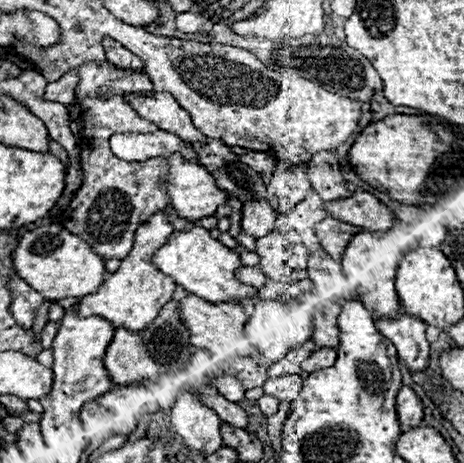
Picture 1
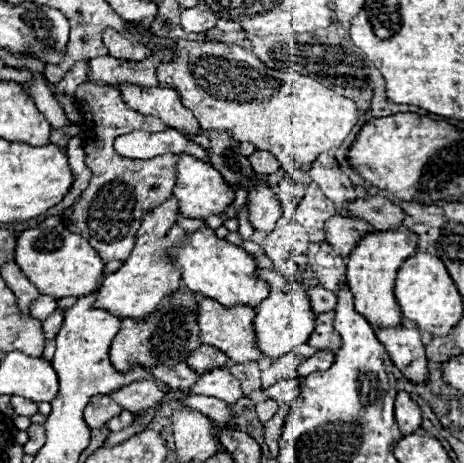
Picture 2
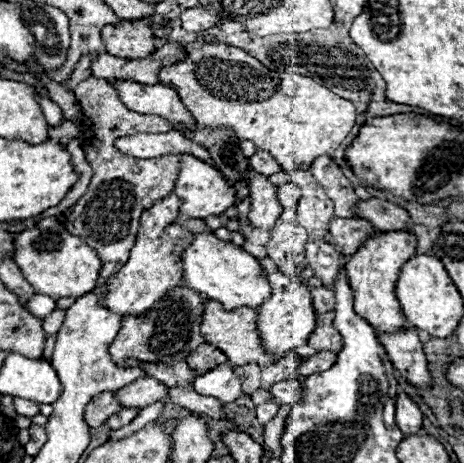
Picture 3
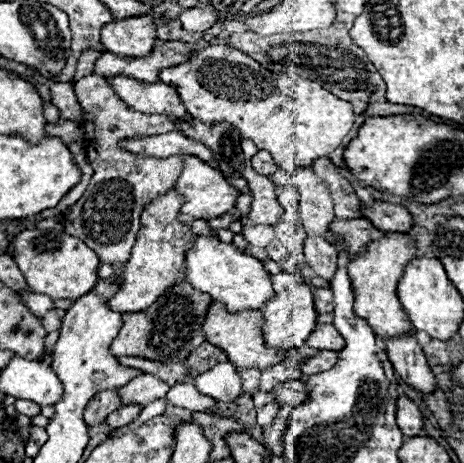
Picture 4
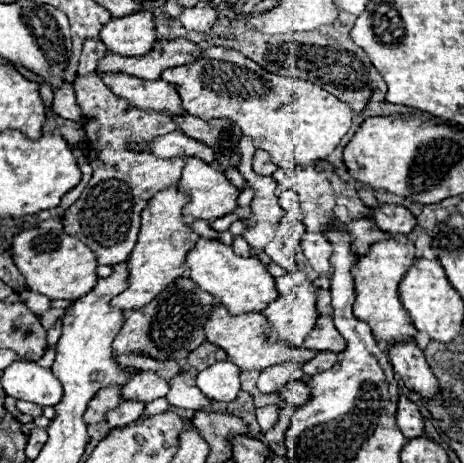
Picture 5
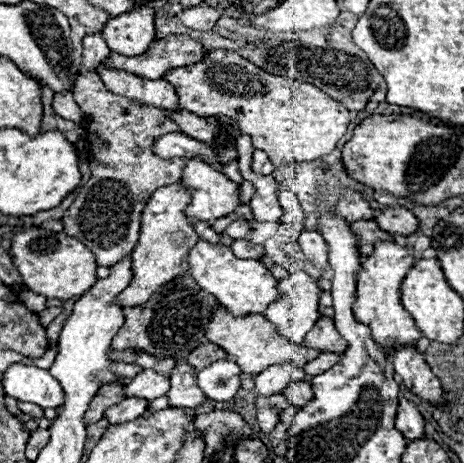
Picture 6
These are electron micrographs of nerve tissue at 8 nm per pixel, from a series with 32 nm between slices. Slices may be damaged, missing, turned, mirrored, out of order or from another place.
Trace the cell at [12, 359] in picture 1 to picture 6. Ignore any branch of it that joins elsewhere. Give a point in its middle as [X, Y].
[31, 384]

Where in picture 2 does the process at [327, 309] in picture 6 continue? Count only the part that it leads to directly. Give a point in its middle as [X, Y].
[322, 301]

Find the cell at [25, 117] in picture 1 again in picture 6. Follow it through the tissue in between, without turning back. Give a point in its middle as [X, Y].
[9, 100]

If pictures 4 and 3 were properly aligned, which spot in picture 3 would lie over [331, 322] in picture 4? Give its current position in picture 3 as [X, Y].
[331, 322]

